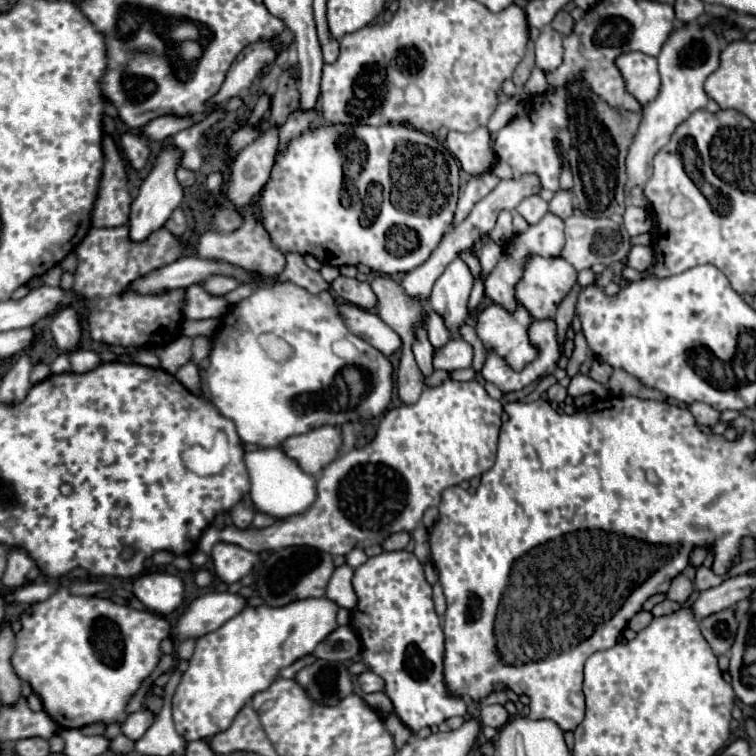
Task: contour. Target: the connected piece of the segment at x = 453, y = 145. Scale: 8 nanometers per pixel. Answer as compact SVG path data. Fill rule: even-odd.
M477 127L471 133L449 131L445 145L459 159L463 171L471 177L481 177L497 161L497 155L491 149L491 133L487 127Z

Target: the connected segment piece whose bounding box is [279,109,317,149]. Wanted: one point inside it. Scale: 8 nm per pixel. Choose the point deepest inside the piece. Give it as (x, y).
(299, 121)

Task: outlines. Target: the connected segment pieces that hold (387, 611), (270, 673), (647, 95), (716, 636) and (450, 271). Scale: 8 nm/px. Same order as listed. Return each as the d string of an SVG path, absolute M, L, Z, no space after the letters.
M383 551L355 569L353 591L357 593L357 613L361 613L351 611L351 625L361 639L361 659L383 679L383 693L391 699L401 723L417 733L421 727L465 715L465 701L449 697L445 689L443 631L419 559L409 551Z
M325 597L293 601L285 607L267 607L267 605L247 607L233 619L225 621L217 631L199 637L195 645L195 653L189 661L189 669L183 673L181 683L177 685L173 695L173 721L177 733L189 743L197 739L209 739L229 729L233 717L253 699L255 693L265 691L279 677L281 669L313 653L313 649L337 627L335 621L337 609L339 605Z
M623 53L615 61L629 95L633 95L641 105L653 101L659 93L659 71L657 59L645 53Z
M733 609L713 613L701 621L701 633L717 657L725 655L737 635L737 619Z
M455 259L443 271L443 275L435 281L431 293L431 307L435 313L445 317L445 327L451 333L451 339L461 339L461 325L467 319L467 299L473 289L473 275L469 267Z

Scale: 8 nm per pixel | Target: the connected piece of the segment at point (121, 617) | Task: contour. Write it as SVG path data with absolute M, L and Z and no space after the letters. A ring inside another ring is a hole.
M65 585L57 587L49 599L31 603L19 615L19 623L21 629L15 633L17 647L11 657L13 671L41 697L45 713L49 713L61 729L81 729L93 723L125 723L127 703L155 671L163 657L161 641L171 633L171 623L163 615L135 611L133 607L123 607L111 599L93 595L71 595Z

